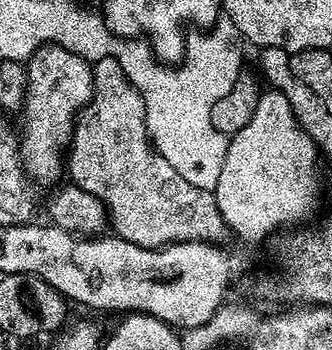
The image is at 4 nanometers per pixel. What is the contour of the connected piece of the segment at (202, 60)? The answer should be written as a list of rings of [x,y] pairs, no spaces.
[[[227,20],[220,21],[213,29],[189,34],[185,41],[185,54],[181,67],[161,63],[155,56],[152,45],[141,38],[125,39],[115,36],[109,26],[105,29],[105,58],[113,57],[123,67],[125,79],[131,84],[141,80],[141,88],[145,88],[144,100],[145,124],[148,126],[149,139],[158,152],[160,148],[228,148],[228,137],[221,131],[215,130],[211,121],[211,112],[216,102],[222,101],[224,95],[229,94],[241,79],[241,64],[243,54],[237,46],[239,33]]]

